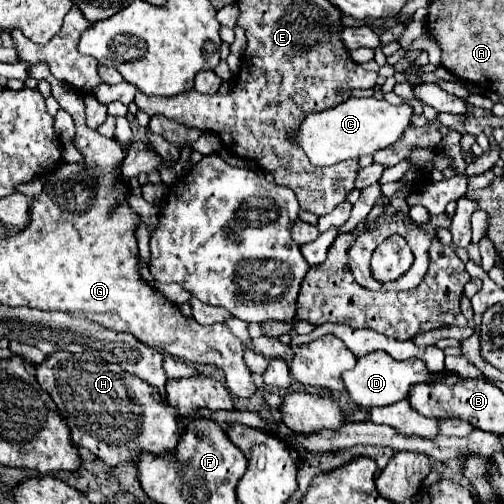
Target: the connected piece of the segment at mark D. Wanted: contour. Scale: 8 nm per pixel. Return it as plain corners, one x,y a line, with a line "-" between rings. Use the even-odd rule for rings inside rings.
374,350
374,352
368,352
366,356
360,356
356,362
356,368
344,372
342,380
344,380
344,386
350,394
350,398
358,406
374,408
374,406
388,406
398,400
404,400
408,396
408,390
412,384
430,380
430,372
426,370
422,360
410,358
410,360
400,362
382,350

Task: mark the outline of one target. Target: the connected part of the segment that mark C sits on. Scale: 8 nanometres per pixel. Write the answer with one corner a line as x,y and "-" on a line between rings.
350,98
334,108
328,108
326,112
306,116
296,134
296,140
314,166
332,166
342,160
360,158
364,154
372,156
376,150
394,144
410,126
410,116
410,104
392,106
386,100
376,98

